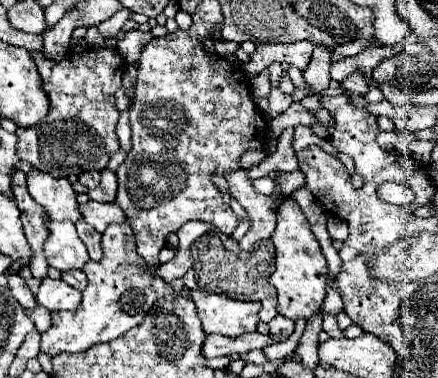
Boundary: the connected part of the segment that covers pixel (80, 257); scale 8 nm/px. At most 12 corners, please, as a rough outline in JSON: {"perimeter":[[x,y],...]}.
{"perimeter":[[49,220],[49,266],[82,269],[89,260],[75,224]]}

